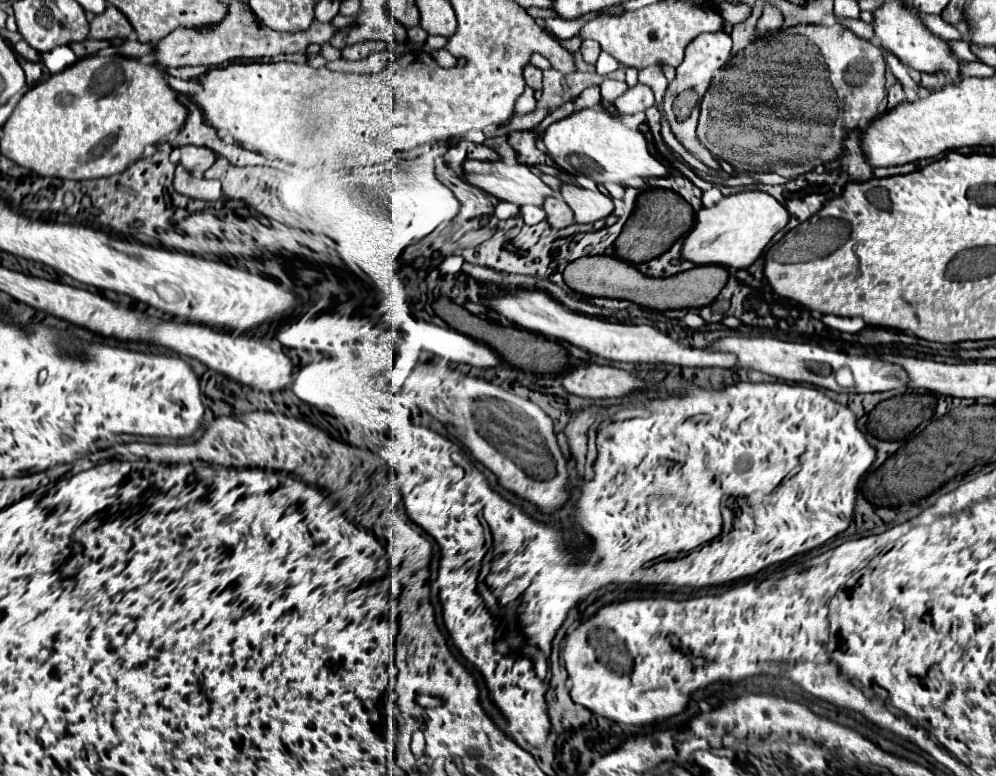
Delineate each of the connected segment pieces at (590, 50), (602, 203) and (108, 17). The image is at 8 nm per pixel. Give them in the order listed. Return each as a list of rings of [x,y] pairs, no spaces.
[[[583,41],[581,43],[581,53],[583,53],[583,59],[587,63],[595,63],[597,57],[599,57],[599,53],[601,53],[601,47],[595,41]]]
[[[561,185],[561,197],[575,213],[575,223],[595,223],[605,219],[613,211],[611,197],[603,195],[601,191],[589,191],[579,185]]]
[[[113,5],[91,21],[89,39],[127,39],[133,33],[129,19]]]

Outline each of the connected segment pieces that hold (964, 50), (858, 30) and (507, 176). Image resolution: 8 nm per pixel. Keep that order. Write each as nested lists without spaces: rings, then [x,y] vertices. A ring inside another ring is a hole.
[[[945,41],[949,47],[951,47],[951,53],[963,61],[977,61],[977,57],[971,53],[969,49],[969,43],[965,41]]]
[[[837,19],[843,27],[847,27],[847,29],[851,29],[855,35],[859,35],[859,37],[865,37],[865,39],[869,39],[869,41],[873,41],[875,39],[875,31],[873,31],[873,25],[867,25],[867,23],[863,23],[861,19]]]
[[[467,161],[463,165],[463,171],[465,171],[465,179],[471,183],[471,185],[477,185],[481,187],[483,191],[495,195],[497,199],[501,201],[511,201],[515,205],[543,205],[543,201],[547,197],[553,197],[555,191],[541,181],[539,175],[531,173],[531,169],[527,165],[521,165],[521,163],[513,163],[513,165],[507,165],[503,161]]]

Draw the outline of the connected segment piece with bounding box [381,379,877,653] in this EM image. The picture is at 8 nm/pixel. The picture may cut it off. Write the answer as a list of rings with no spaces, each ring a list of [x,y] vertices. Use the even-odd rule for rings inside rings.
[[[683,379],[683,391],[673,393],[673,399],[669,399],[669,417],[629,419],[629,421],[615,421],[615,423],[609,421],[609,423],[601,423],[597,429],[597,459],[593,463],[593,473],[595,473],[593,475],[593,493],[581,493],[581,497],[575,503],[575,513],[573,513],[573,519],[593,537],[595,555],[597,555],[597,559],[601,559],[601,563],[597,567],[579,567],[577,563],[571,563],[569,555],[565,555],[565,551],[563,551],[561,527],[557,527],[555,523],[543,525],[543,523],[531,519],[521,507],[503,499],[489,485],[489,481],[483,473],[469,471],[469,467],[467,467],[469,461],[463,455],[463,449],[455,441],[451,441],[449,437],[443,437],[437,431],[427,429],[423,425],[409,425],[407,431],[403,431],[401,435],[397,435],[393,439],[387,439],[381,445],[381,455],[391,465],[391,469],[395,469],[395,473],[397,473],[397,485],[401,489],[409,519],[413,523],[417,523],[425,533],[429,533],[439,543],[441,557],[461,557],[461,563],[481,563],[481,559],[483,559],[483,531],[481,531],[481,523],[477,519],[477,513],[483,509],[485,521],[489,523],[489,529],[493,531],[492,552],[495,556],[491,561],[491,571],[489,571],[485,583],[501,607],[507,607],[509,603],[513,603],[523,591],[523,605],[521,605],[523,619],[519,619],[519,621],[523,625],[525,635],[527,635],[527,641],[535,641],[537,647],[541,647],[545,653],[551,653],[551,641],[553,641],[555,633],[559,631],[559,627],[563,625],[563,621],[567,619],[569,611],[575,609],[589,593],[593,593],[609,583],[617,583],[617,585],[623,585],[623,583],[671,585],[675,588],[693,587],[693,589],[731,583],[735,579],[755,575],[757,571],[761,571],[773,563],[784,562],[785,559],[791,559],[795,555],[807,553],[807,551],[823,545],[825,541],[833,539],[835,535],[843,533],[849,527],[849,523],[853,521],[857,499],[861,495],[859,485],[865,479],[865,475],[875,467],[877,449],[873,449],[873,445],[867,441],[865,433],[857,427],[857,415],[847,405],[841,405],[841,403],[835,403],[833,399],[829,399],[823,389],[803,384],[787,384],[781,381],[773,383],[739,381],[733,385],[723,385],[721,389],[705,389],[705,387],[699,387],[699,385]],[[795,465],[801,465],[801,471],[795,477],[787,477]],[[723,493],[737,497],[737,525],[733,527],[731,535],[727,535],[727,537],[719,537],[721,535],[719,503],[721,503]]]

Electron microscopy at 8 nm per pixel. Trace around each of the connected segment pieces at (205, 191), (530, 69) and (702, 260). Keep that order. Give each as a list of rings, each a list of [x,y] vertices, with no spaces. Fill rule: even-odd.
[[[177,165],[175,169],[175,191],[193,197],[193,199],[203,199],[203,201],[217,201],[223,197],[221,183],[219,181],[209,181],[203,177],[193,177],[183,165]]]
[[[527,63],[527,65],[523,67],[523,75],[525,75],[525,81],[527,81],[529,87],[541,89],[541,69],[539,69],[539,67]]]
[[[741,191],[723,197],[713,207],[703,207],[697,213],[695,227],[683,241],[683,257],[697,265],[723,265],[733,269],[747,269],[757,261],[773,235],[789,223],[787,209],[771,195],[761,191]]]

